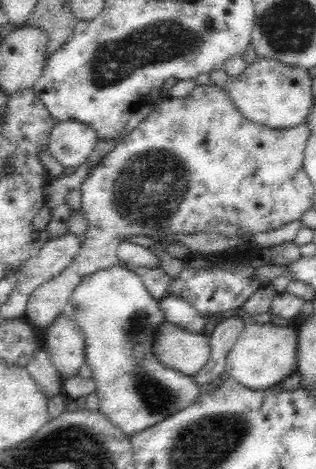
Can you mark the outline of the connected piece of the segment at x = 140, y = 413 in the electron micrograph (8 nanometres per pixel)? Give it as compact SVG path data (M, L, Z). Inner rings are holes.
M121 266L107 267L87 275L75 287L71 298L63 309L62 315L69 317L83 332L85 339L85 364L92 369L95 393L98 396L98 412L121 432L131 436L167 419L169 415L185 409L196 402L200 387L192 376L165 367L153 354L153 341L157 329L165 323L165 315L160 300L153 298L145 288L139 275Z

